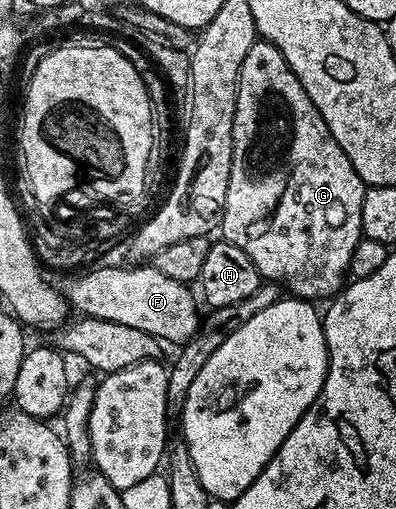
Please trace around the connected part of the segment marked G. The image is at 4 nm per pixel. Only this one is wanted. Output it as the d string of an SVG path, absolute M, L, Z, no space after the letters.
M257 40L250 48L250 52L246 52L246 60L242 60L242 68L240 69L240 83L238 83L236 111L232 125L232 163L230 164L228 187L226 188L224 213L220 215L218 227L219 233L224 233L221 234L223 241L238 244L238 248L242 248L242 252L246 252L246 256L250 256L250 260L254 260L254 268L258 268L261 279L279 284L289 295L305 300L331 299L339 294L345 285L351 256L355 246L362 239L362 208L365 191L365 182L360 179L358 172L354 172L354 164L350 164L346 152L342 152L338 140L334 140L326 120L318 112L314 100L310 100L306 88L302 88L298 76L294 76L290 64L286 64L280 49L269 42Z

